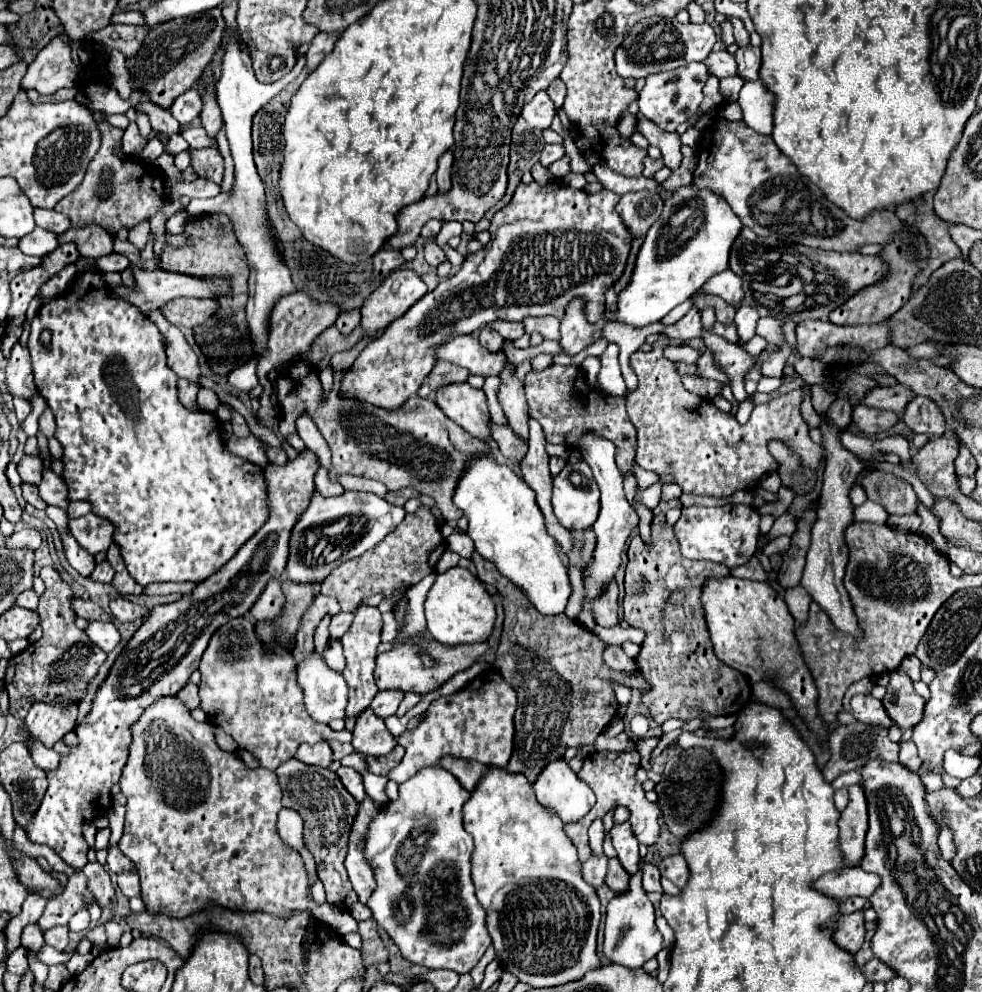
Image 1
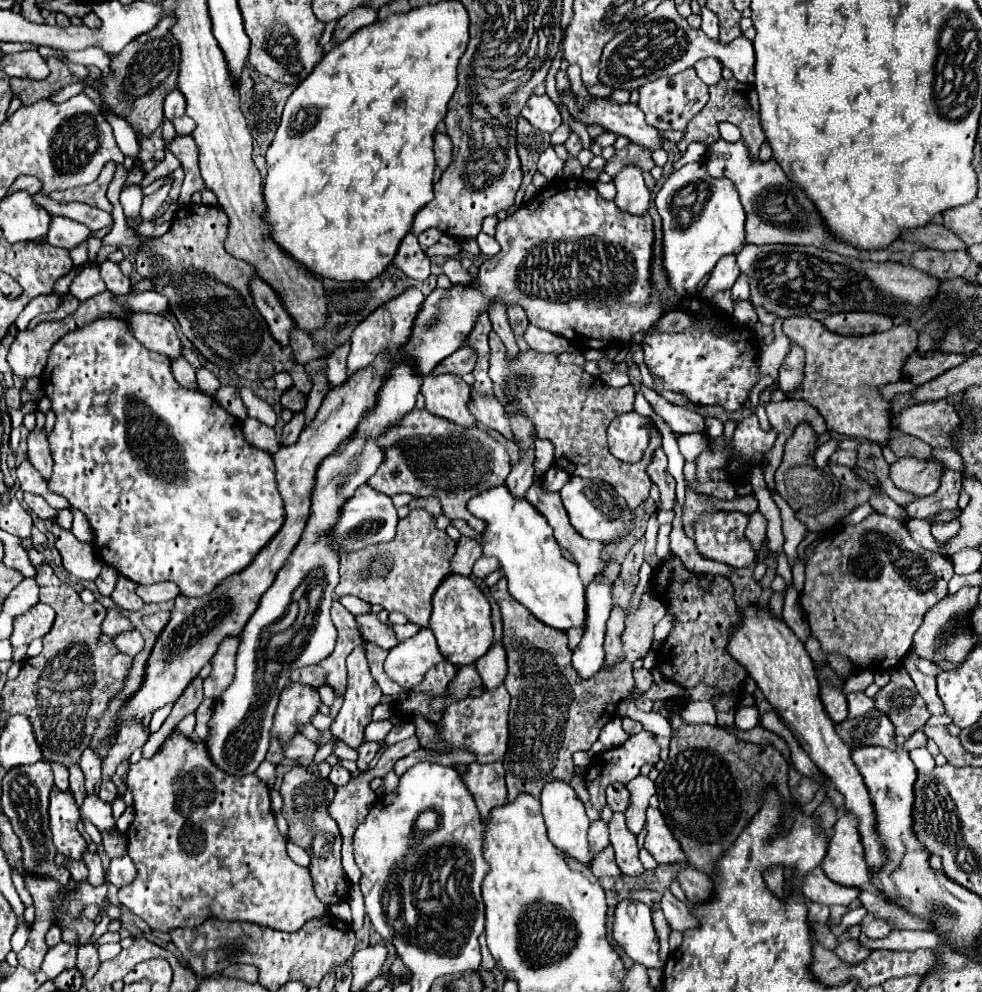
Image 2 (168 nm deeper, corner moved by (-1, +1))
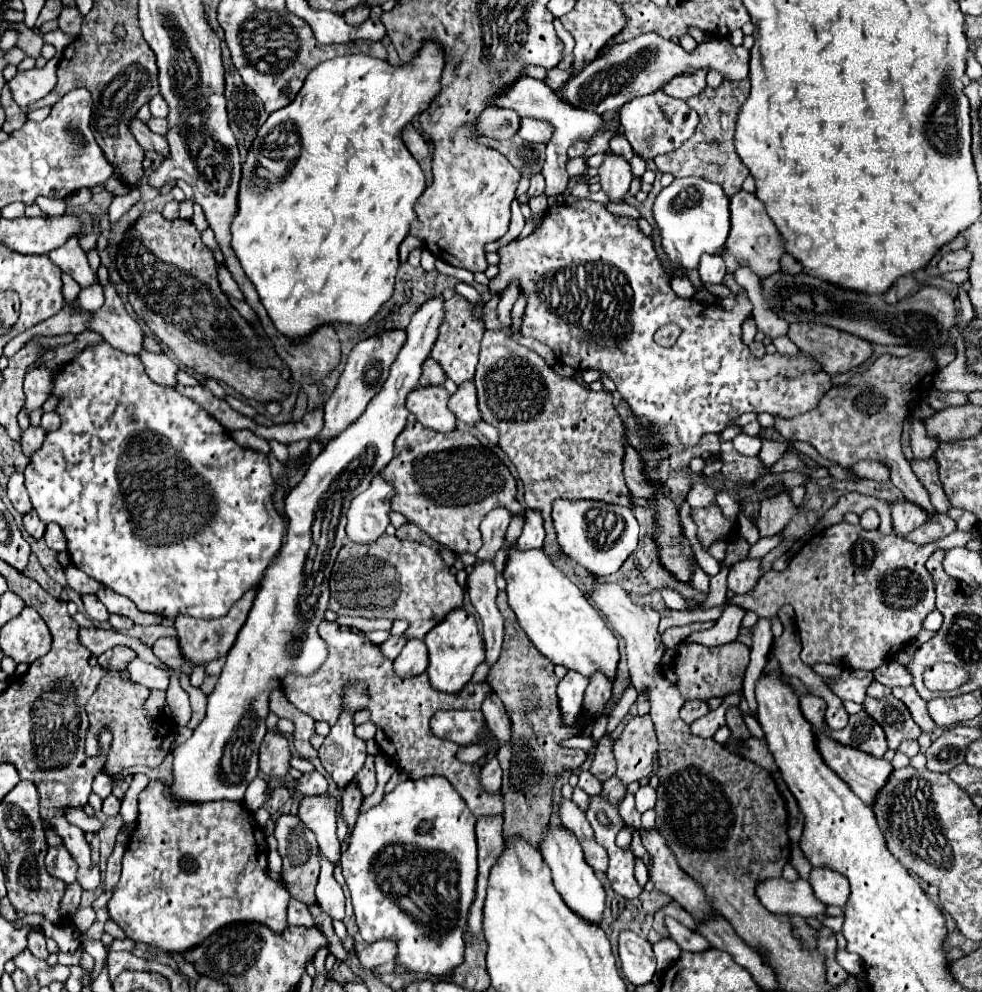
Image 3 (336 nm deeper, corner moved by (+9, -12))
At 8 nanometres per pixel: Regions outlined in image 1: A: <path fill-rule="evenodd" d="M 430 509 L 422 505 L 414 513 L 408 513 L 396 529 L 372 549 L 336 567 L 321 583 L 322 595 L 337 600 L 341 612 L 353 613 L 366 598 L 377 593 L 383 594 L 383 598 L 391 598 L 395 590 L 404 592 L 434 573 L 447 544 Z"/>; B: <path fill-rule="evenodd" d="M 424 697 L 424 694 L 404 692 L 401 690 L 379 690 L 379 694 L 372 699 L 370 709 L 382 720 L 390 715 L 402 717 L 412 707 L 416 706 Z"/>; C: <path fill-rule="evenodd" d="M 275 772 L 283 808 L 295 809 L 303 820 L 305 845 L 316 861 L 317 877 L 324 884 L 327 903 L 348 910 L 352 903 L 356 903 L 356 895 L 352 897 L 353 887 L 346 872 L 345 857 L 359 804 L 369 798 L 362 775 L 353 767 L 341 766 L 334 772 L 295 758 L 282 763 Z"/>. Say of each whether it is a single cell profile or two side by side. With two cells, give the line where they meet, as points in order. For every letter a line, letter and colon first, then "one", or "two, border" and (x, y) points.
A: one
B: two, border (406, 692), (397, 706), (395, 714)
C: two, border (334, 772), (345, 788), (358, 804)

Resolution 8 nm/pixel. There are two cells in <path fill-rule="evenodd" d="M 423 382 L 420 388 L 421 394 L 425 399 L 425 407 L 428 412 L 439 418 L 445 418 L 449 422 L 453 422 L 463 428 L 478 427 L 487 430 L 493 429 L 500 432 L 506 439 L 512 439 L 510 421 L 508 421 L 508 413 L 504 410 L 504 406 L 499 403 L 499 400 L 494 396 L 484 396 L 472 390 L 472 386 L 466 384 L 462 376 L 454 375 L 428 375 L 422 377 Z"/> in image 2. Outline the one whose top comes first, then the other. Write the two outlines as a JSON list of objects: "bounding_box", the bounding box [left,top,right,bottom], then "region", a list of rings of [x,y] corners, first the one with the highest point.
[{"bounding_box":[420,375,479,428],"region":[[[428,375],[422,379],[420,392],[428,412],[463,428],[479,426],[468,408],[472,386],[466,384],[462,376]]]},{"bounding_box":[468,390,514,439],"region":[[[472,390],[468,408],[481,428],[496,430],[506,439],[514,437],[510,421],[508,421],[508,413],[494,395],[484,396]]]}]

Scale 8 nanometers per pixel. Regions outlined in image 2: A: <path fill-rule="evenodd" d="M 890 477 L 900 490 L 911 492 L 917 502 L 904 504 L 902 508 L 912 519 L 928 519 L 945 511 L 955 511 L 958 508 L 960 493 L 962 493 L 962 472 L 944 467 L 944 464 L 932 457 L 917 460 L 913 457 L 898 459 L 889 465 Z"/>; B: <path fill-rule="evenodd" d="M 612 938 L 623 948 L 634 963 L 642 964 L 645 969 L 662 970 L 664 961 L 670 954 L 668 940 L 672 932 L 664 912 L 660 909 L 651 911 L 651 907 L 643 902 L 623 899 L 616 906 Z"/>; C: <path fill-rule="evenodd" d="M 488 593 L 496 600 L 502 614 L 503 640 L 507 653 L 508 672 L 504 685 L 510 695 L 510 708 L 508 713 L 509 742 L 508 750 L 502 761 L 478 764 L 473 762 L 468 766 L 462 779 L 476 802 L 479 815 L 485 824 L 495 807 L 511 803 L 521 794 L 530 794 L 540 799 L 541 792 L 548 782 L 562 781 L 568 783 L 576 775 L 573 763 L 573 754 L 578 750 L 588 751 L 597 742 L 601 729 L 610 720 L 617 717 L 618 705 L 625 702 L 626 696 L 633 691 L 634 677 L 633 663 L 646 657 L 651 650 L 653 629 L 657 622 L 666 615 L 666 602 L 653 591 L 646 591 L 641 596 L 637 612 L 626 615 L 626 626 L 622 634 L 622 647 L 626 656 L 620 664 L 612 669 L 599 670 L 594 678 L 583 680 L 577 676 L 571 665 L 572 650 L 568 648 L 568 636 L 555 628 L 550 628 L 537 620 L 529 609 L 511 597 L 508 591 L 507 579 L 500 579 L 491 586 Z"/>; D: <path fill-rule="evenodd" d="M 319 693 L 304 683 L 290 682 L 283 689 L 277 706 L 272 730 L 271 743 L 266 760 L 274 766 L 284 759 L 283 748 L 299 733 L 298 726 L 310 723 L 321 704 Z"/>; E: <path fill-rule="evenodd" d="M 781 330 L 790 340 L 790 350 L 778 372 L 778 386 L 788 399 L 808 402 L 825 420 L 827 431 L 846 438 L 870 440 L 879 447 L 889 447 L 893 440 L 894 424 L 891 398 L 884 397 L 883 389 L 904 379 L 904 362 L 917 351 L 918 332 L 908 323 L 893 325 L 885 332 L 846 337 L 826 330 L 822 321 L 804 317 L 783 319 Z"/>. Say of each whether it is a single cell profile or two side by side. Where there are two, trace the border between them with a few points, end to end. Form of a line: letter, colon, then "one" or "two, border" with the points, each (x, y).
A: two, border (943, 466), (939, 476), (938, 487), (932, 493), (917, 501)
B: two, border (652, 912), (651, 923), (659, 942), (659, 957), (663, 961)
C: two, border (502, 761), (501, 763), (505, 771), (504, 777), (508, 802)
D: one
E: two, border (790, 341), (795, 341), (801, 346), (805, 363), (803, 377), (798, 387), (787, 396)

